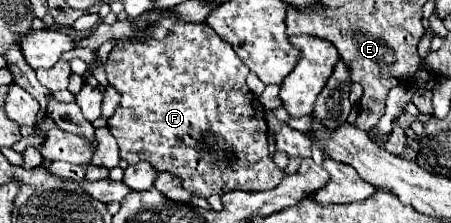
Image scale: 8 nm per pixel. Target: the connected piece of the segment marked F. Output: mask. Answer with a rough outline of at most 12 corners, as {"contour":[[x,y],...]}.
{"contour":[[207,24],[105,62],[107,126],[209,198],[271,190],[265,108]]}

